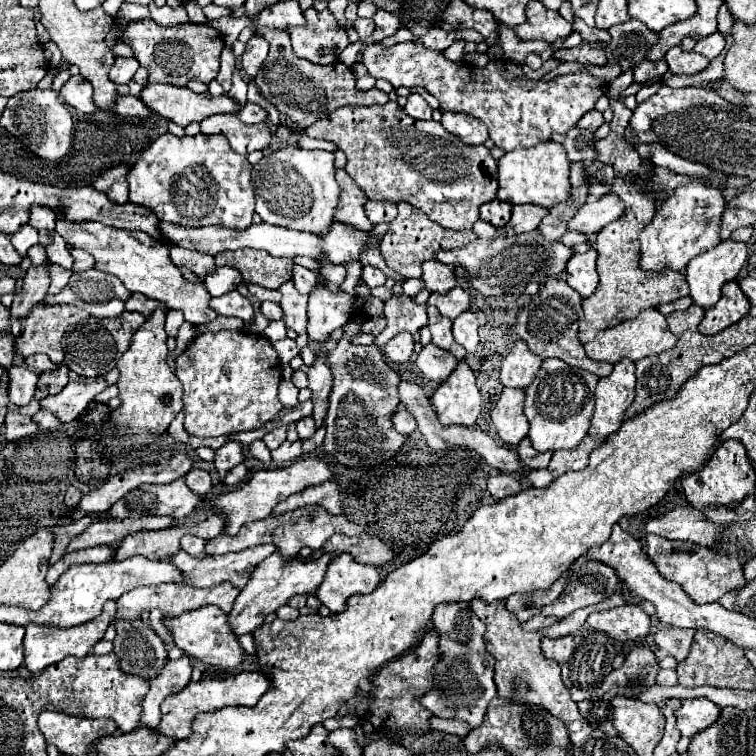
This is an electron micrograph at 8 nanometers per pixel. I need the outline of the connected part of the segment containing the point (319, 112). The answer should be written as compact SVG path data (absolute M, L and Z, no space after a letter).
M267 27L265 29L255 29L255 31L269 41L269 55L263 61L259 73L255 75L253 81L259 87L261 95L271 105L275 105L281 113L291 117L301 129L307 129L317 119L321 119L323 115L327 115L333 109L343 107L343 105L373 105L373 103L387 103L389 101L387 93L379 91L377 87L373 87L369 91L357 89L353 71L343 63L315 65L307 59L295 57L295 53L291 49L289 35L285 31L267 29Z

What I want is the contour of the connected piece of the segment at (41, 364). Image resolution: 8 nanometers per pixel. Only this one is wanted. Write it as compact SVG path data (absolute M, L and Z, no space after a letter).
M41 353L27 357L27 359L25 359L25 363L27 363L29 367L33 367L33 369L39 369L37 373L45 373L45 371L57 369L57 365L55 365L55 363L51 363L51 361L49 361L49 357L43 357Z

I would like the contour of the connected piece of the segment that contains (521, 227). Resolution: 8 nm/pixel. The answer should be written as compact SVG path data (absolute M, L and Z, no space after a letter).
M515 205L511 213L511 221L505 225L505 235L515 237L525 231L533 231L539 227L541 219L549 213L549 209L537 205Z

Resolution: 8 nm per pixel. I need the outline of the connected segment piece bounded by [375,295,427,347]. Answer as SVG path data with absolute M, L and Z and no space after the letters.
M393 297L385 303L384 316L387 321L383 333L375 339L379 347L383 347L393 335L408 331L412 334L427 325L427 311L425 307L417 305L411 297Z

